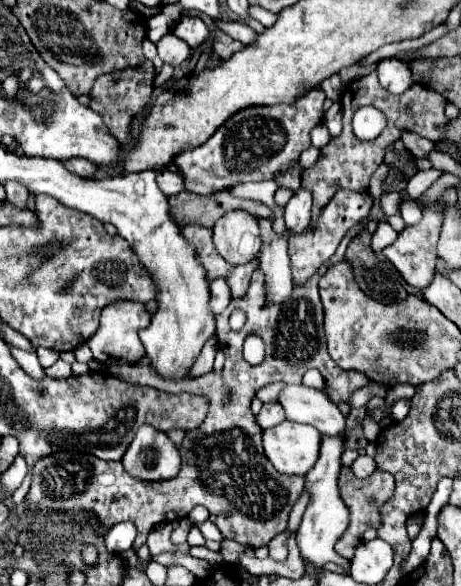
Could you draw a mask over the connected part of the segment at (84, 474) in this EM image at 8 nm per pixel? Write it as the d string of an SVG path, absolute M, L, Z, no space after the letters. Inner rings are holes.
M256 269L246 295L232 299L230 305L216 317L218 345L226 355L222 373L206 373L198 379L184 377L182 381L172 381L158 377L158 373L148 365L114 363L109 366L110 375L130 385L148 385L170 394L188 392L208 395L210 413L206 421L198 429L186 433L180 445L182 469L176 479L164 483L140 483L124 471L122 463L100 461L74 451L58 451L56 455L44 457L40 463L36 463L26 501L46 509L94 511L104 527L112 527L120 521L132 521L138 527L134 549L140 549L146 543L150 529L158 521L182 519L196 505L204 505L214 515L220 515L224 509L228 509L232 517L220 515L220 533L228 539L240 541L242 545L250 545L252 549L266 547L278 533L286 531L288 515L304 489L304 477L278 473L264 455L262 429L250 413L250 401L254 399L256 391L274 381L300 383L306 369L314 367L326 379L328 397L332 397L334 403L348 403L350 395L370 381L364 373L340 369L326 351L324 309L318 295L320 275L322 271L302 285L294 283L292 295L278 305L266 299L264 273ZM234 309L242 309L246 313L246 323L240 331L232 331L228 325L230 313ZM248 335L260 335L264 339L266 357L260 365L250 365L242 357L242 343Z

